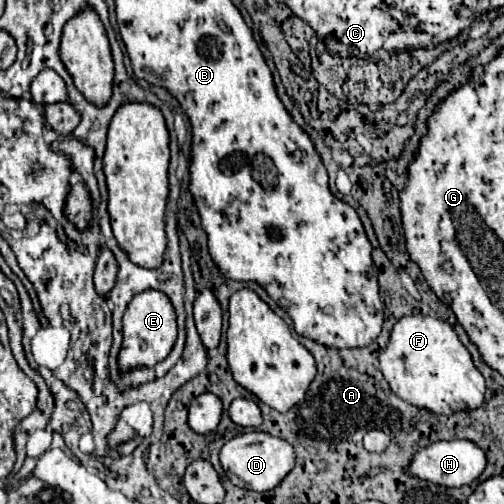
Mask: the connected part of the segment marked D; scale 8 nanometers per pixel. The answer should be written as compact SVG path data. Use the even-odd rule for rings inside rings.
M258 430L234 436L220 450L220 464L226 472L226 478L234 486L254 490L254 492L268 492L272 488L276 488L282 482L282 478L294 468L294 462L296 462L294 448L286 440L274 438L274 436L270 436L266 432L258 432Z

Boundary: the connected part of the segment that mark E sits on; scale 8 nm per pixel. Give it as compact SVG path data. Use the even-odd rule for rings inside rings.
M144 290L136 294L124 312L122 320L122 348L118 352L118 368L120 372L128 372L134 368L146 368L162 362L174 342L176 342L176 312L168 296L160 290Z

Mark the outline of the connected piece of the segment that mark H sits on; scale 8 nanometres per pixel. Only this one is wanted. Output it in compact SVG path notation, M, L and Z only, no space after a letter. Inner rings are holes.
M450 440L450 442L436 442L428 448L416 452L406 466L408 476L416 476L420 480L428 480L438 486L446 488L460 488L474 482L482 470L486 468L486 454L470 440Z

